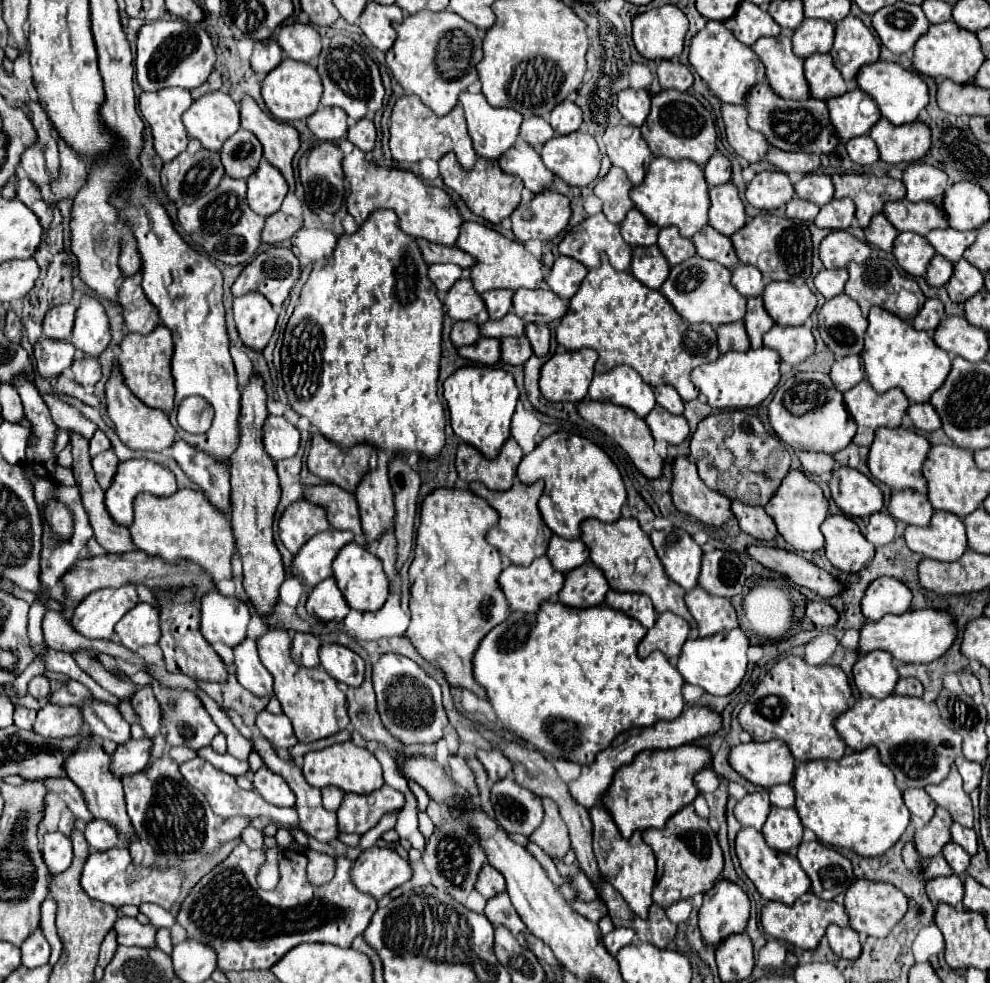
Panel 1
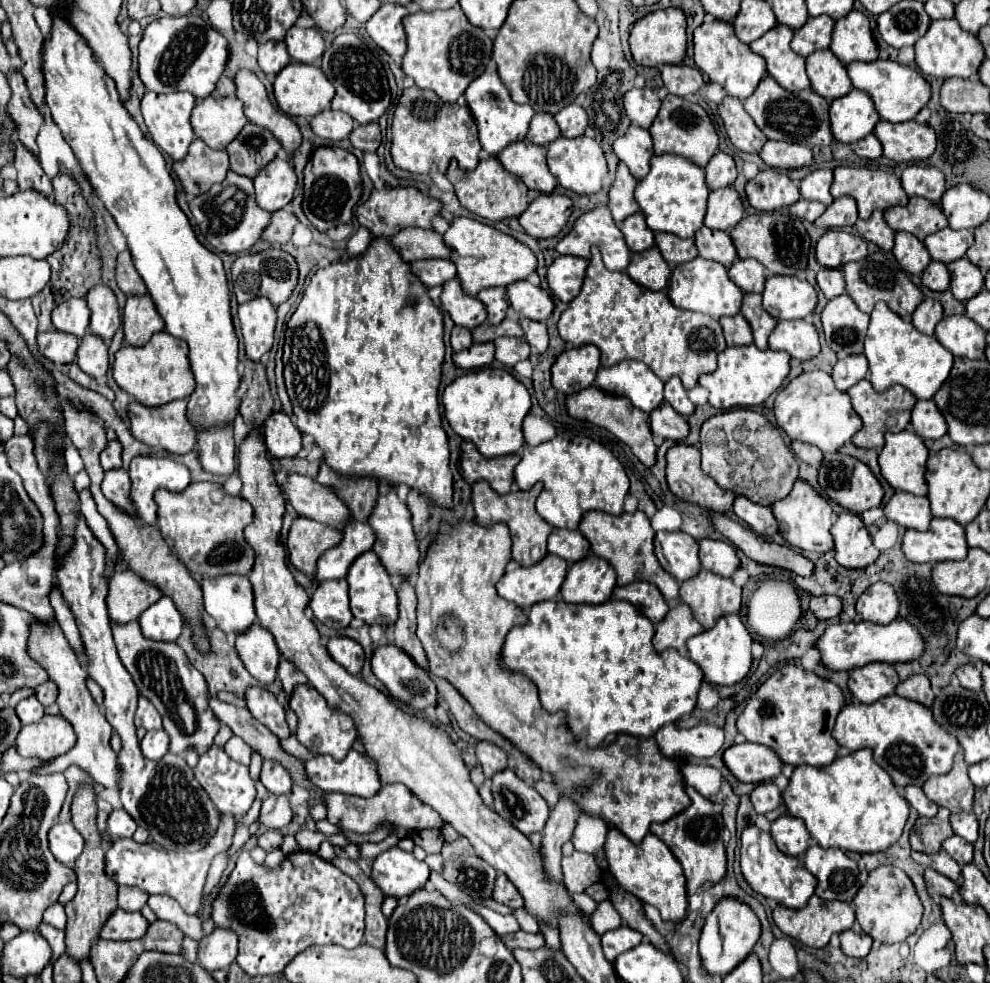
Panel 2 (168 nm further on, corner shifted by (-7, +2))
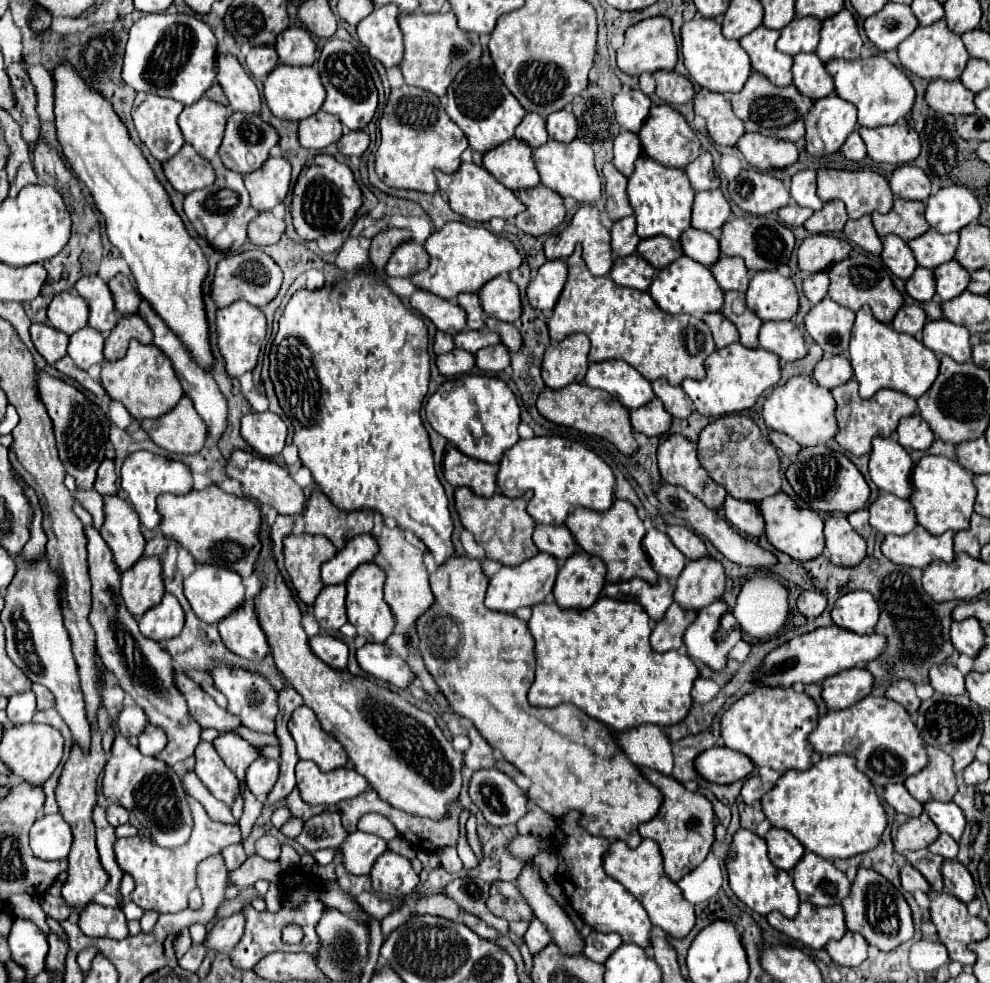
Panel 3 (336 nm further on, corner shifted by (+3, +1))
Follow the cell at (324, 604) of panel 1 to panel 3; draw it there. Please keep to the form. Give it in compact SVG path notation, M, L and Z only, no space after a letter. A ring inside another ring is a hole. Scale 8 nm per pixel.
M325 585L321 593L317 595L311 611L315 621L321 625L321 629L337 631L341 625L347 623L345 615L345 585Z

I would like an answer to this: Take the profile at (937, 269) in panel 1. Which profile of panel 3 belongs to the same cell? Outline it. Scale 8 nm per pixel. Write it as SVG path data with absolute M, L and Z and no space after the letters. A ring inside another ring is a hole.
M917 267L915 273L907 279L905 289L919 303L931 301L933 295L935 295L935 275L933 275L933 271L925 269L925 267Z

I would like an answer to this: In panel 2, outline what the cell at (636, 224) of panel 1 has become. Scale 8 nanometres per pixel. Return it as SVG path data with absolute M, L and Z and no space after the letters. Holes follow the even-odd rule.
M641 212L631 214L623 224L621 224L621 232L625 236L625 244L631 252L641 252L653 246L653 232L649 230L645 216Z

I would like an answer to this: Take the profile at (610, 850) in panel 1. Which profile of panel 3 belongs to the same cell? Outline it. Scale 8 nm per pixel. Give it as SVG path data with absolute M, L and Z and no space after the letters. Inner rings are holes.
M643 839L637 849L629 849L621 841L613 841L603 859L605 873L627 887L645 907L653 925L659 925L673 937L685 937L695 925L693 905L683 897L681 889L665 875L663 859L657 843L653 839Z

